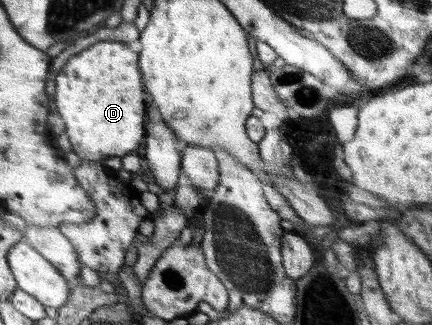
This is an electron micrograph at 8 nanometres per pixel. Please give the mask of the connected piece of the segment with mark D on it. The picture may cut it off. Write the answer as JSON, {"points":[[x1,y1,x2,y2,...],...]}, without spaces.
{"points":[[99,42,89,50,73,56,56,76,55,105,63,116,65,132,75,154,81,160,101,162,111,156,123,157,135,152,145,136,145,102,143,102,143,82,137,68,137,52,133,52,123,42]]}

